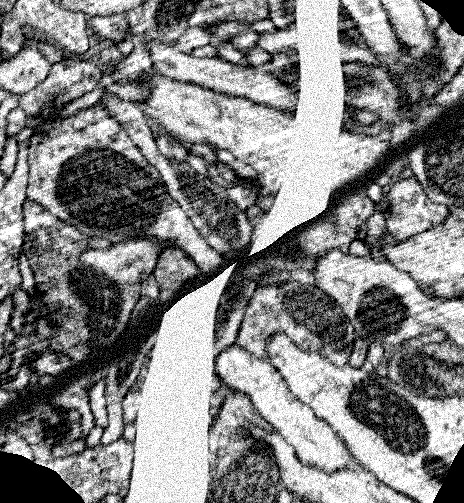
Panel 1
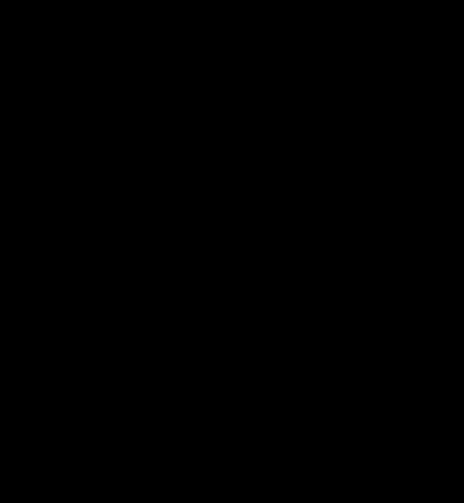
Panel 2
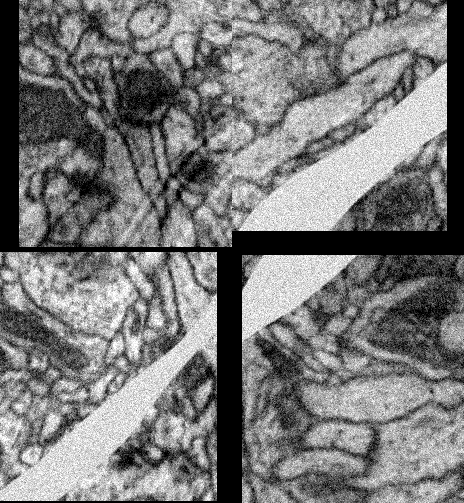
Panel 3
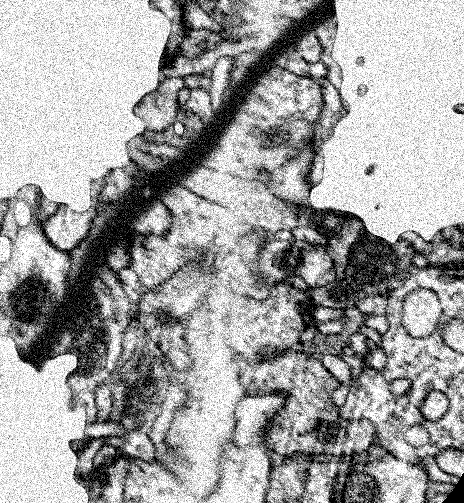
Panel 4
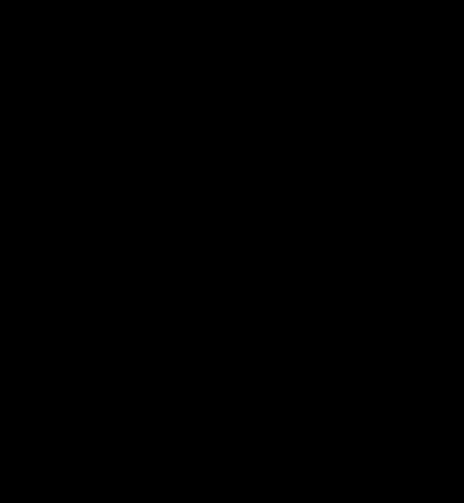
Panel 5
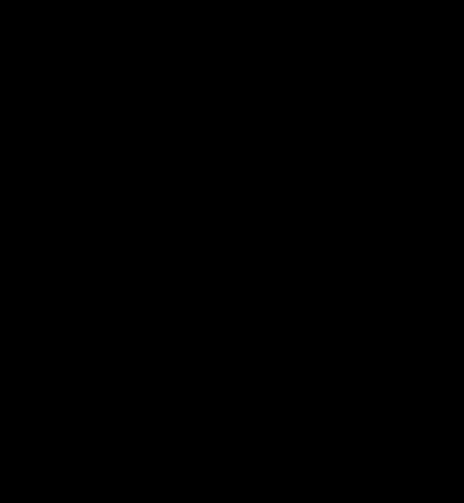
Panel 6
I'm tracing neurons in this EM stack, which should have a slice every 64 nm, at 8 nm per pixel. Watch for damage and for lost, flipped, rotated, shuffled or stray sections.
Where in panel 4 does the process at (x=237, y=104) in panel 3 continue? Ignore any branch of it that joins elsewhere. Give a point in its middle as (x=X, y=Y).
(x=309, y=423)

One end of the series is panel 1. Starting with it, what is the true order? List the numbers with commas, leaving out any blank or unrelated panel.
1, 4, 3

